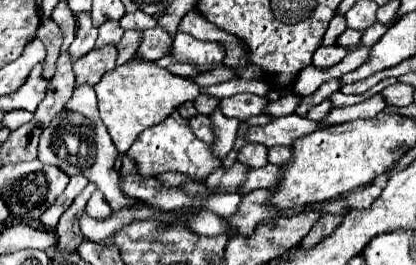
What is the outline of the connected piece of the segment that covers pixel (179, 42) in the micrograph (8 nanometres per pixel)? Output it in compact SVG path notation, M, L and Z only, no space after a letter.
M179 31L173 41L173 55L161 57L159 61L155 61L155 65L161 65L161 67L167 67L171 63L205 65L205 63L221 63L223 59L225 59L223 45L215 41L201 41L189 33Z

